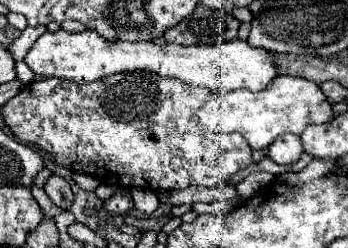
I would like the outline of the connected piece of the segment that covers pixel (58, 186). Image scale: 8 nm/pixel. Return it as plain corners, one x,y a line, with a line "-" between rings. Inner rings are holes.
50,176
50,180
46,182
46,194
50,196
50,200
58,206
58,208
70,208
74,196
72,196
72,188
70,184
62,178
62,176

